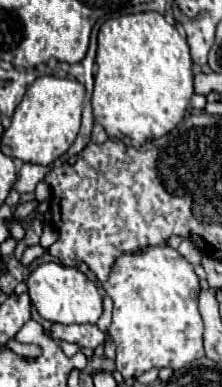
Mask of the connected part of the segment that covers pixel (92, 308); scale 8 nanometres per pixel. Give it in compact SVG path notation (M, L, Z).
M46 262L36 266L28 278L28 296L38 310L38 314L50 322L60 324L94 324L102 314L102 296L92 280L86 278L76 266L68 268L56 262Z

